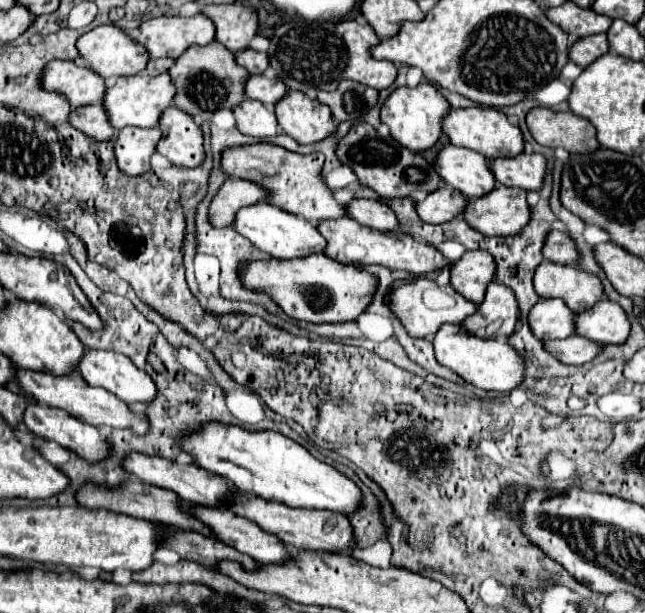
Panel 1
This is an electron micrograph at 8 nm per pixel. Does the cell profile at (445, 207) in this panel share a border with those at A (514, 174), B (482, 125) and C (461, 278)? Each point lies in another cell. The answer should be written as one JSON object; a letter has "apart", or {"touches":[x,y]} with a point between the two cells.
{"A":"apart","B":"apart","C":"apart"}

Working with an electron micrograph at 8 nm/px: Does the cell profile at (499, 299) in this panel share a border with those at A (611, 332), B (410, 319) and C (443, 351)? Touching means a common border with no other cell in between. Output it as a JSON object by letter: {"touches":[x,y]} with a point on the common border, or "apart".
{"A":"apart","B":{"touches":[470,315]},"C":{"touches":[481,337]}}

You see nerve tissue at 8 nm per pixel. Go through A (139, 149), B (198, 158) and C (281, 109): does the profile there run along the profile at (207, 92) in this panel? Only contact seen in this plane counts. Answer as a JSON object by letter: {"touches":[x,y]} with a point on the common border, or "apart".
{"A":"apart","B":{"touches":[182,110]},"C":"apart"}

